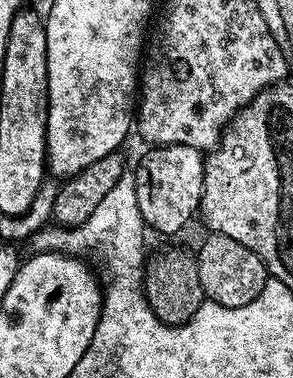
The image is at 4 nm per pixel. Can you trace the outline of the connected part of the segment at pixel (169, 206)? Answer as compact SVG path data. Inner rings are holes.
M162 144L147 149L140 169L134 172L136 189L138 190L138 210L142 210L142 218L149 229L161 232L164 236L172 236L180 232L188 224L188 219L197 215L200 200L204 197L204 162L205 153L194 146L178 146L177 144Z

